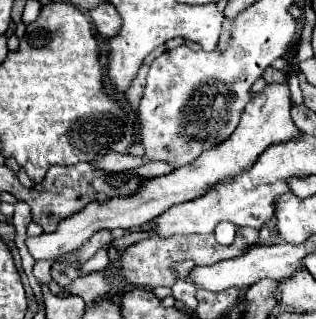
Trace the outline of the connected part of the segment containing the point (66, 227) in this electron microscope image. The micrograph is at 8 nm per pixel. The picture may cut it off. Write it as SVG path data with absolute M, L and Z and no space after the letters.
M287 82L265 86L263 92L257 94L257 98L253 98L245 106L239 126L235 128L235 132L227 140L223 140L217 146L205 150L193 164L177 168L167 176L157 176L157 178L147 180L145 186L141 186L141 190L133 196L111 198L105 204L91 202L89 206L85 206L85 210L81 210L81 214L75 214L73 218L67 218L65 222L61 222L59 230L51 232L51 234L27 238L25 244L31 252L31 256L35 260L55 260L61 254L77 250L77 246L81 246L97 230L103 230L103 228L107 228L107 230L113 230L113 228L127 230L127 228L147 224L153 218L157 218L159 214L163 214L169 206L175 206L175 204L193 200L197 196L203 196L209 190L213 190L213 186L217 186L225 180L233 180L243 170L249 170L257 162L259 154L263 154L265 148L269 148L271 144L277 144L277 142L287 142L289 138L293 138L293 134L297 134L299 128L293 126L289 110L291 110L291 94L289 94Z

